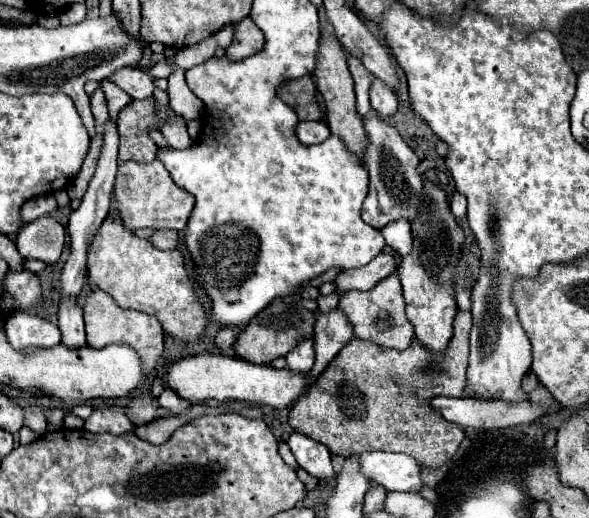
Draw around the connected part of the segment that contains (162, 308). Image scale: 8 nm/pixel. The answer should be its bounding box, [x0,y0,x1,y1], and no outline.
[88,215,206,343]

